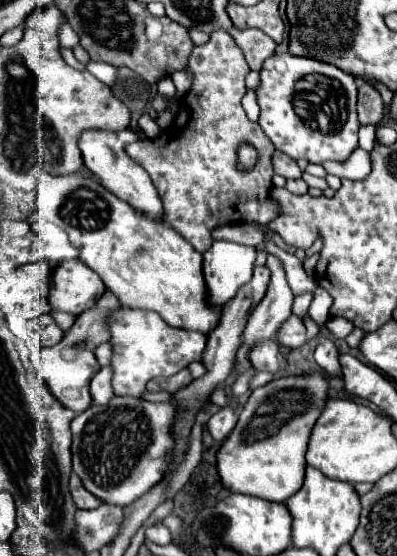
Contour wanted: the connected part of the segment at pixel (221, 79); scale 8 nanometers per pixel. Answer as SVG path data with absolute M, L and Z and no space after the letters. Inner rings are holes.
M214 31L210 35L210 41L206 45L198 45L194 53L190 55L188 69L194 73L194 85L192 89L184 95L180 101L180 111L172 125L162 131L160 137L156 139L138 139L132 145L126 147L126 153L130 159L134 159L140 167L144 167L152 181L154 187L158 189L164 209L166 209L166 219L174 227L176 233L180 233L190 245L204 253L204 249L210 247L210 231L218 225L228 225L228 223L242 223L244 219L256 219L260 223L270 223L278 215L278 207L270 199L270 189L272 189L272 153L274 145L272 141L262 133L260 125L250 121L246 117L246 111L242 107L242 95L246 93L244 77L250 71L242 51L234 43L234 39L226 31ZM240 145L254 145L258 151L258 161L254 169L240 171L238 165L232 165L232 149L238 149Z

